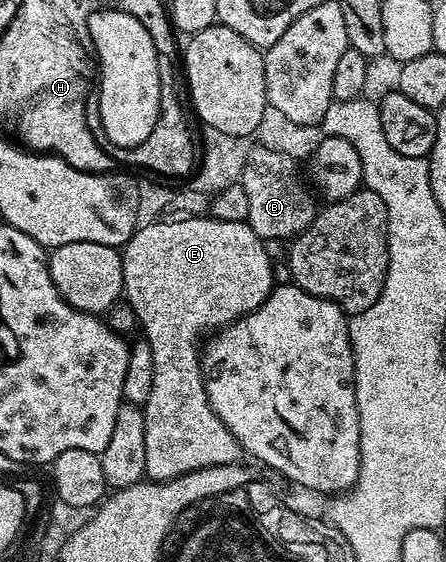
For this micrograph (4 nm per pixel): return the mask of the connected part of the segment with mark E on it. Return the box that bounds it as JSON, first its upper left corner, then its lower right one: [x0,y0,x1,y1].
[121,216,275,482]

